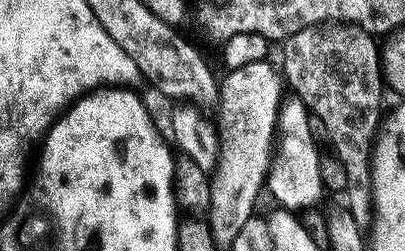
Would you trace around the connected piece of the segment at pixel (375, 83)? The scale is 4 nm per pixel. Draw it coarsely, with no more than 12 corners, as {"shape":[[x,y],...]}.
{"shape":[[350,23],[288,37],[282,76],[345,167],[346,212],[374,222],[384,84]]}

